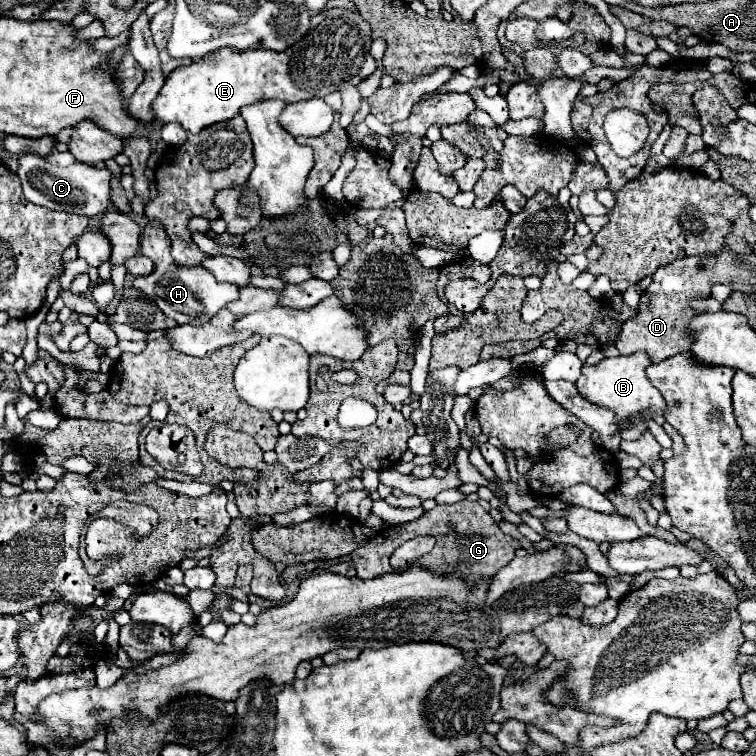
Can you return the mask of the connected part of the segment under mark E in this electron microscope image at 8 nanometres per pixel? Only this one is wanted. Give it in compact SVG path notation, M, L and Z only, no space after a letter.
M326 9L312 17L310 31L300 39L294 47L286 49L284 53L274 53L268 49L246 49L242 53L220 49L216 53L208 53L190 65L182 65L172 75L166 77L164 87L160 89L158 97L152 101L154 119L160 125L178 123L184 131L200 133L204 127L220 121L232 119L244 105L256 103L258 99L282 99L286 103L296 103L302 99L312 97L326 97L328 93L336 91L342 83L358 85L366 77L370 77L376 69L376 61L370 57L370 27L360 17L360 13L352 13L346 9Z

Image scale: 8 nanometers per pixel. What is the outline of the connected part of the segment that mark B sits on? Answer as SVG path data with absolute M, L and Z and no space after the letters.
M634 353L634 355L618 355L618 357L606 357L602 359L598 365L584 365L582 367L582 377L578 379L578 393L590 401L592 405L598 405L598 407L606 407L610 411L614 411L616 415L616 425L618 425L618 431L620 431L620 437L622 433L626 433L626 437L622 439L628 439L628 441L636 441L644 431L648 431L646 427L646 421L648 419L654 419L656 415L664 415L666 413L666 403L664 403L664 397L660 395L660 391L648 381L646 377L646 371L644 367L650 365L650 359L644 355L644 353Z

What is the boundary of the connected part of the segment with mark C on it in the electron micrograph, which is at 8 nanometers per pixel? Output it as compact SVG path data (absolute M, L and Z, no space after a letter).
M32 153L18 157L18 161L20 161L18 177L22 179L22 191L28 201L48 209L72 211L86 217L94 217L106 211L110 203L110 177L112 177L108 169L94 169L92 165L86 163L58 167L52 165L48 159Z

